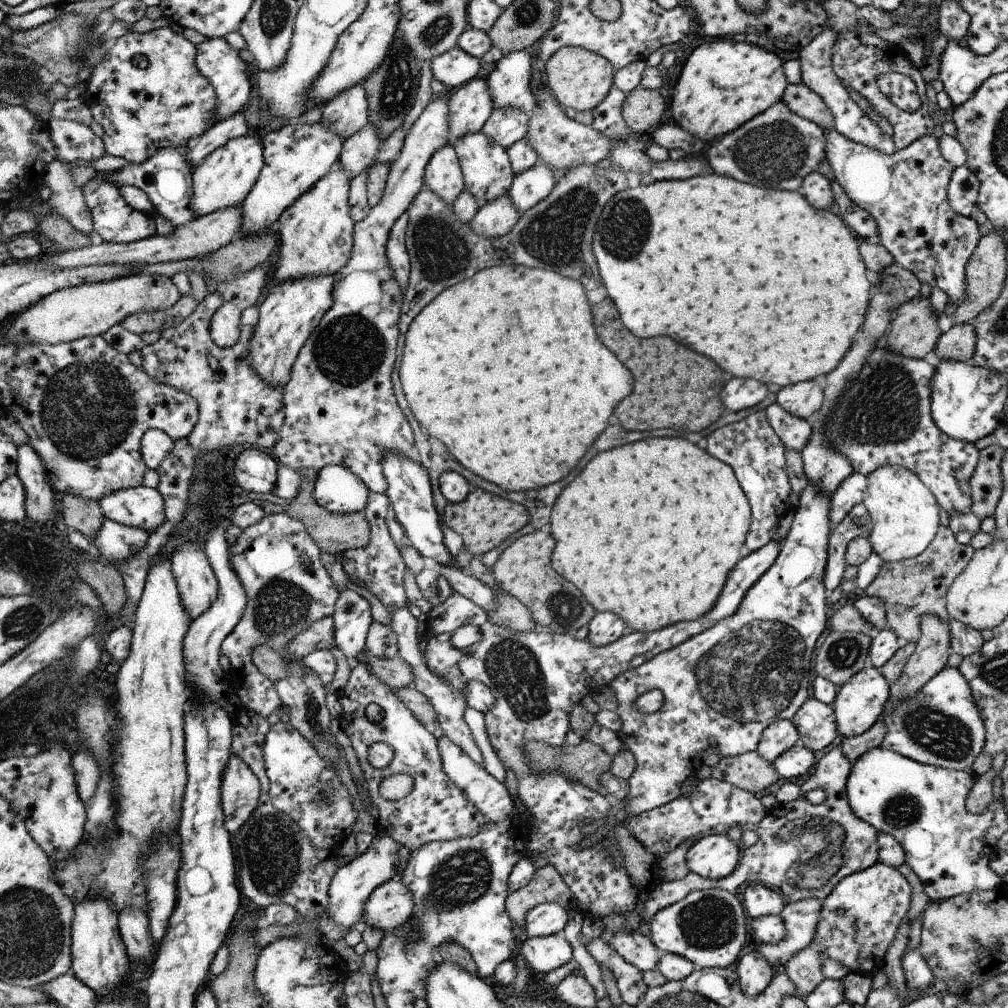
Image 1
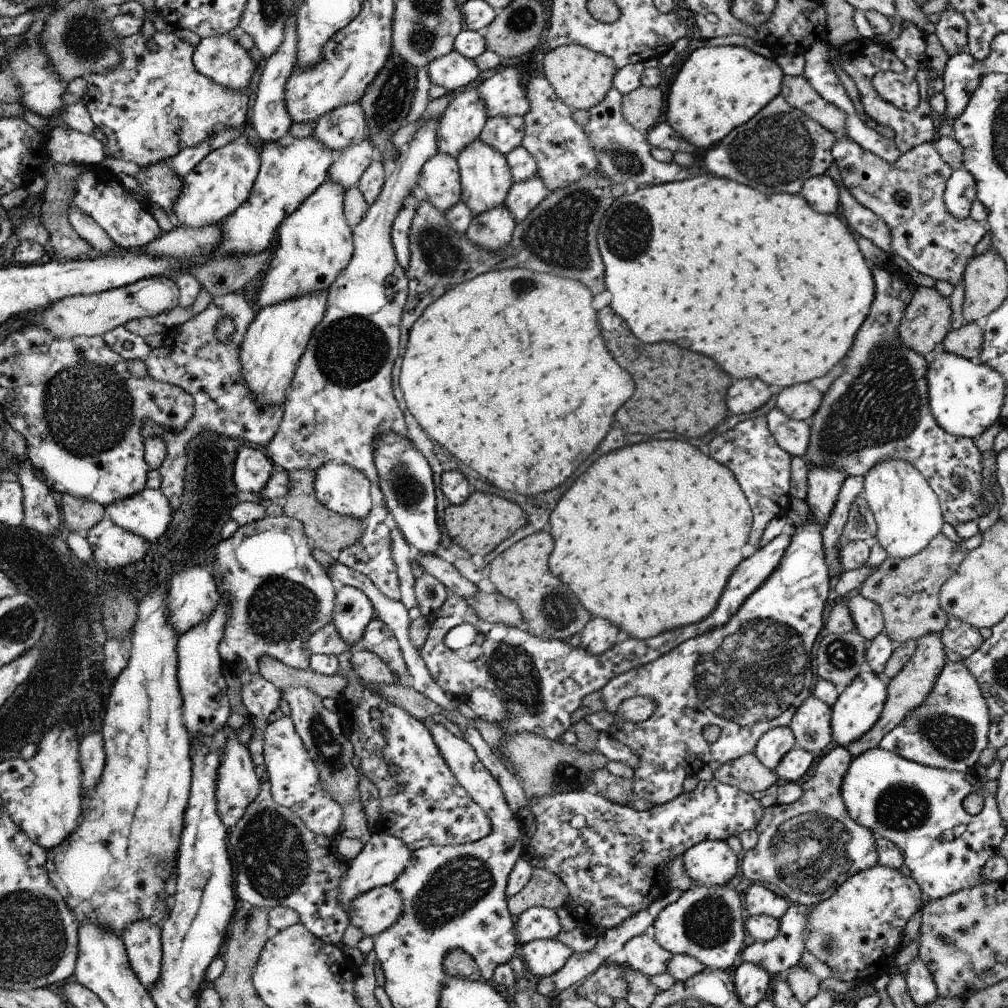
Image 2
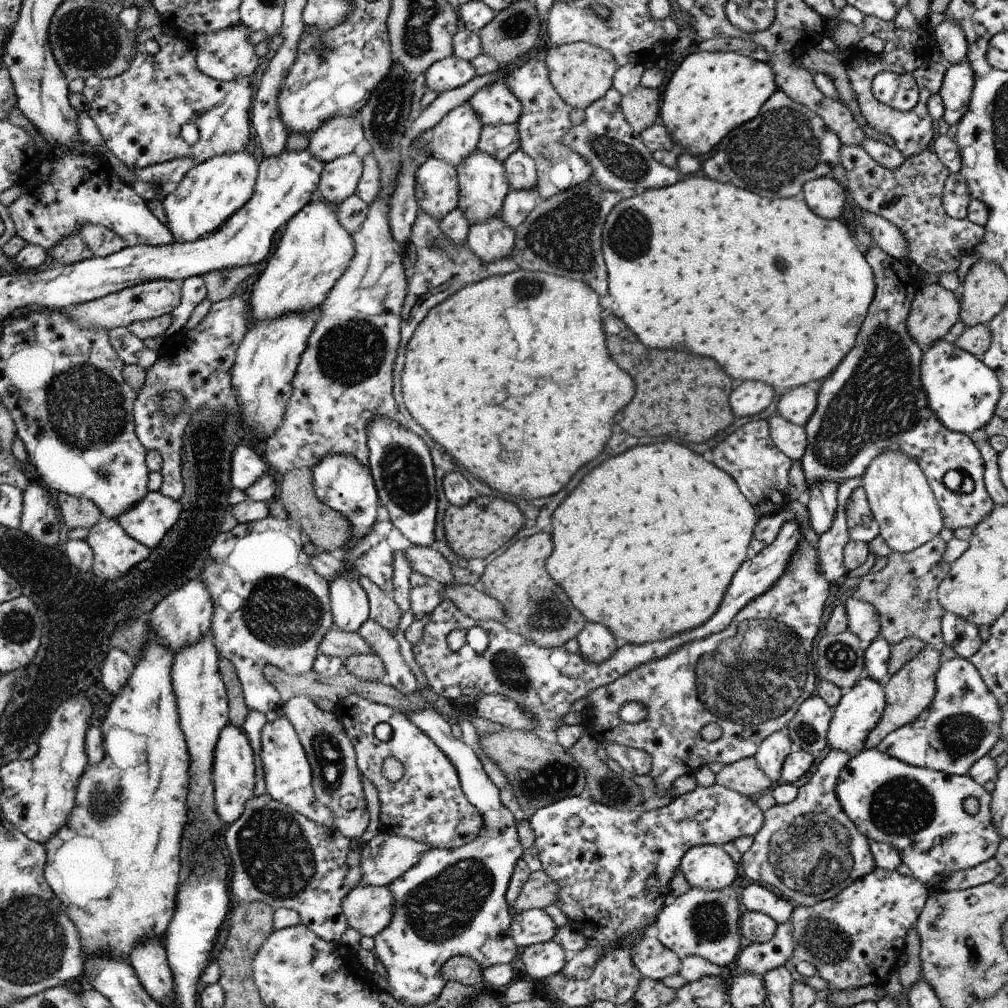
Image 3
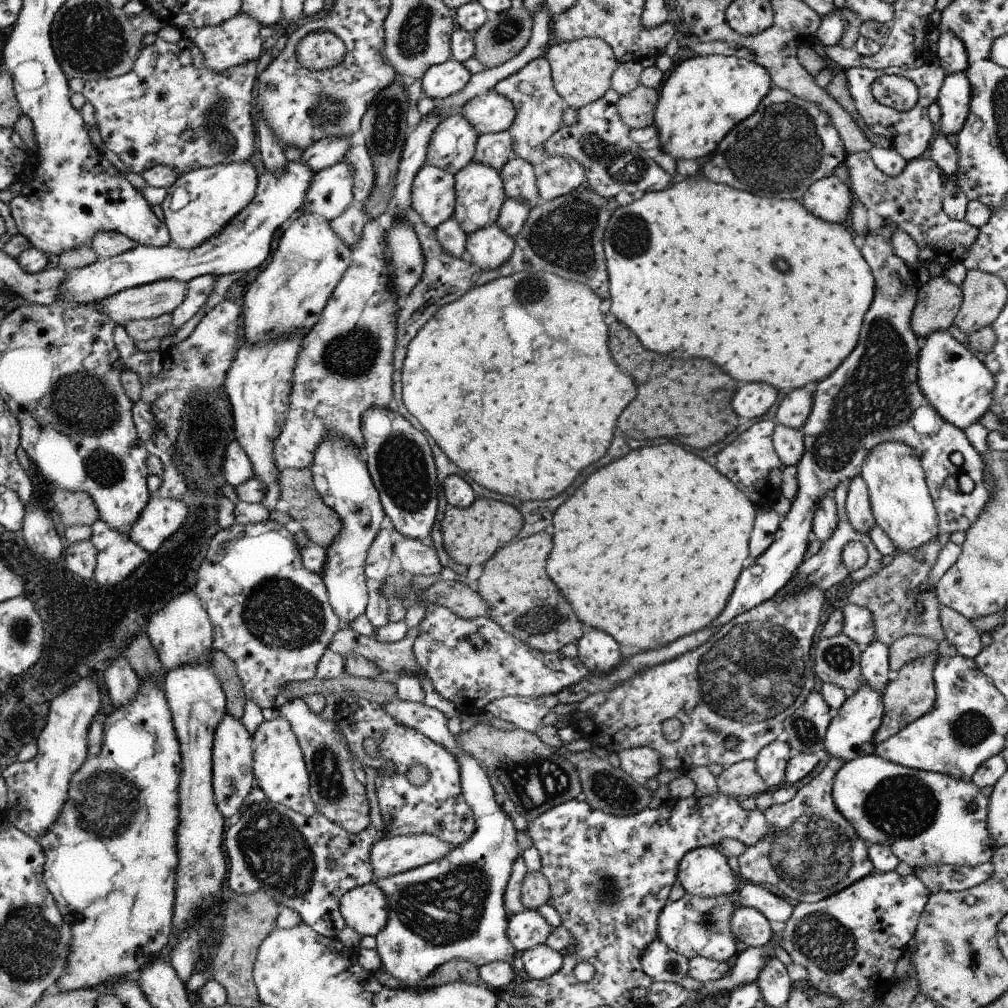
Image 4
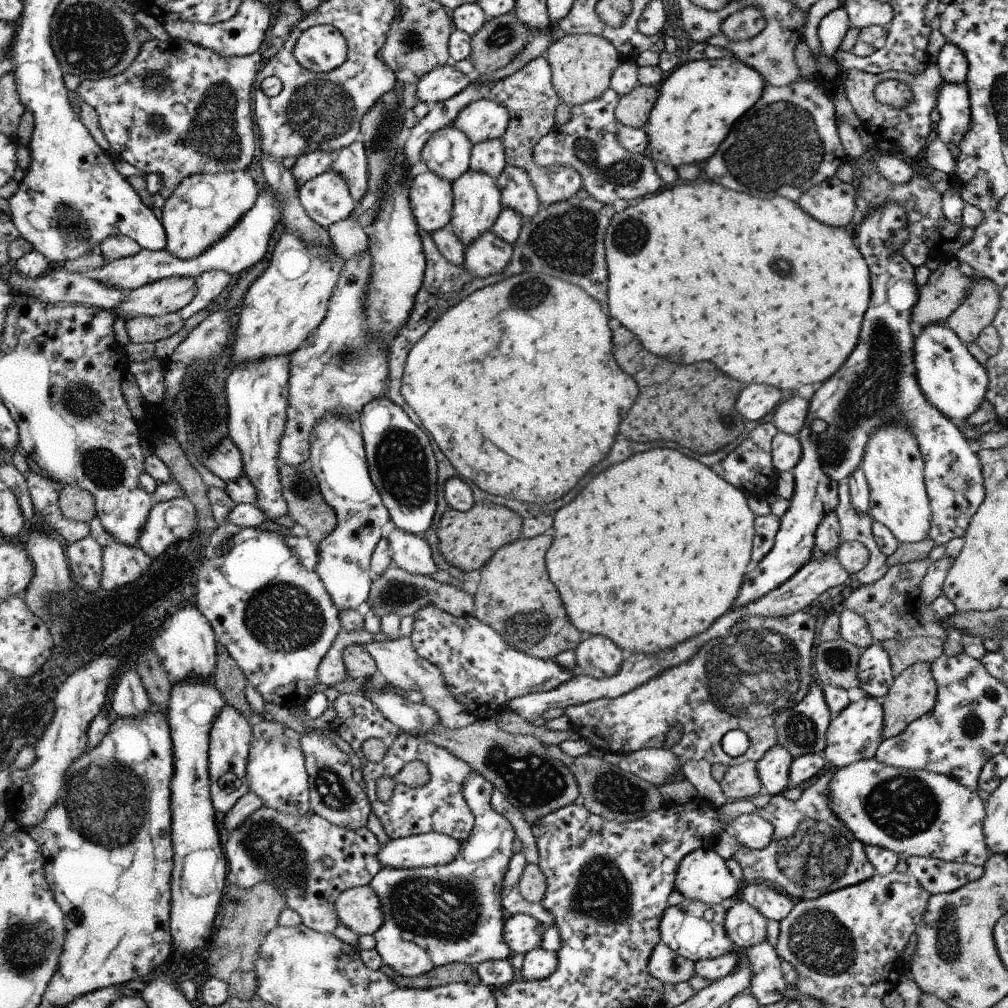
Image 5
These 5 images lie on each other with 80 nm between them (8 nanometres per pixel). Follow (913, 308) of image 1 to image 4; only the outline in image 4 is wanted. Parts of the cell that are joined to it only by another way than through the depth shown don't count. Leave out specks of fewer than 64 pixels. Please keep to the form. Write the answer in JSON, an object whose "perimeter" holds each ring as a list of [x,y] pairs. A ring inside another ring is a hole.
{"perimeter":[[[947,270],[921,285],[917,292],[912,330],[919,340],[934,331],[948,331],[963,301],[961,287],[948,280],[945,276]]]}

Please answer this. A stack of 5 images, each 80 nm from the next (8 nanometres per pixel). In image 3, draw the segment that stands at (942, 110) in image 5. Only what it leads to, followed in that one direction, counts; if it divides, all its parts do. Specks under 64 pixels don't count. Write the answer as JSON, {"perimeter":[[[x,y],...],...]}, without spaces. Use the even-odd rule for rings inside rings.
{"perimeter":[[[968,60],[946,67],[937,98],[945,108],[944,120],[953,129],[968,112],[975,74]]]}

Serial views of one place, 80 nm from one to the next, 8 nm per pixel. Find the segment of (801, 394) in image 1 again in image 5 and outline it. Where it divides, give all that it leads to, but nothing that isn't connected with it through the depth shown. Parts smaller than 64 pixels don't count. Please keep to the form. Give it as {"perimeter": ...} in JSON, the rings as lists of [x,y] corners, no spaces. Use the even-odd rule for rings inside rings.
{"perimeter":[[[794,394],[776,410],[773,424],[784,434],[797,435],[804,426],[808,411],[809,401]]]}

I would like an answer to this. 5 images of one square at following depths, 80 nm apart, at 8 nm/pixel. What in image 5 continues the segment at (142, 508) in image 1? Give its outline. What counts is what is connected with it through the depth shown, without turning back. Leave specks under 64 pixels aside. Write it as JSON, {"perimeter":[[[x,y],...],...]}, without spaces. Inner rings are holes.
{"perimeter":[[[186,496],[154,502],[138,546],[154,559],[196,534],[197,509]]]}

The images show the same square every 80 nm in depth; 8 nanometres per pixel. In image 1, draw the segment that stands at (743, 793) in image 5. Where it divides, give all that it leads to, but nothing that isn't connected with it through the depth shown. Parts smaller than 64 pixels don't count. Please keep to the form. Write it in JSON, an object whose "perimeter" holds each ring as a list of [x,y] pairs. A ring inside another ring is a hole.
{"perimeter":[[[756,751],[720,758],[711,776],[755,795],[761,795],[762,790],[778,782],[780,777],[774,765]]]}

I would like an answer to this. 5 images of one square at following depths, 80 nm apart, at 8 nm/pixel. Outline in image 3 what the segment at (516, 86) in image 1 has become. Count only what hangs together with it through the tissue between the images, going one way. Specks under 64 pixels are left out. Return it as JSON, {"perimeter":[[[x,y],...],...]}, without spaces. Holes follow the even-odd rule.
{"perimeter":[[[503,80],[484,86],[469,100],[484,126],[511,125],[521,118],[522,103]]]}

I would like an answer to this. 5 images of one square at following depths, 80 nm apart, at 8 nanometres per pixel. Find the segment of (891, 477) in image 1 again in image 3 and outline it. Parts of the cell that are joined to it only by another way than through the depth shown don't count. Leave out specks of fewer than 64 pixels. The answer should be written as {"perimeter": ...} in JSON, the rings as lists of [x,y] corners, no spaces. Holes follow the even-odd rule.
{"perimeter":[[[885,450],[870,461],[862,476],[862,486],[874,518],[879,524],[879,534],[891,546],[892,552],[909,553],[929,540],[939,536],[944,528],[936,497],[927,478],[908,453]]]}

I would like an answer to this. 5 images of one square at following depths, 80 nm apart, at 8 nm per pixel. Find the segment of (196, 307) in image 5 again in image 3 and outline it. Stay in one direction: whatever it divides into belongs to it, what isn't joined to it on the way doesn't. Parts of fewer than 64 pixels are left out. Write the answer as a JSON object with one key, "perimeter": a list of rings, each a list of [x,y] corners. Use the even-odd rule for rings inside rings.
{"perimeter":[[[193,276],[190,279],[183,280],[181,283],[183,296],[181,303],[171,312],[173,322],[168,328],[168,335],[180,332],[184,329],[190,314],[194,308],[206,298],[206,285],[203,276]]]}

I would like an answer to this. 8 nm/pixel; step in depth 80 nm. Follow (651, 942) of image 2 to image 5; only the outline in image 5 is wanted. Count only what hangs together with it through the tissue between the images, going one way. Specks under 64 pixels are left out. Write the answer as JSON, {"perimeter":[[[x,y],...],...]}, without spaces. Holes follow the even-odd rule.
{"perimeter":[[[658,943],[650,960],[650,974],[658,980],[678,984],[695,975],[695,962],[674,952],[664,943]]]}

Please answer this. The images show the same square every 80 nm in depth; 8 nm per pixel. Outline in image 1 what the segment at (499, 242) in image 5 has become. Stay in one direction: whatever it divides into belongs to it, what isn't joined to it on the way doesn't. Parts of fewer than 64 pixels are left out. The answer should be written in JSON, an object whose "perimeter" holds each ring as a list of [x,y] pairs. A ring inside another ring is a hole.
{"perimeter":[[[506,194],[480,206],[468,224],[475,233],[497,239],[512,231],[520,217],[520,212],[514,208],[509,194]]]}

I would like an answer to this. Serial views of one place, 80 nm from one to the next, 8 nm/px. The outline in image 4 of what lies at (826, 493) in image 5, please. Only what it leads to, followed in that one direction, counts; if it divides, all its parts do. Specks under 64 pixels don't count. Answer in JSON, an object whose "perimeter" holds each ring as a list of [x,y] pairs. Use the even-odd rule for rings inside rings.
{"perimeter":[[[884,220],[879,229],[869,229],[862,240],[862,252],[865,259],[873,268],[874,276],[877,277],[877,292],[873,300],[873,306],[865,315],[864,328],[861,331],[861,340],[854,348],[849,358],[829,376],[828,379],[820,380],[817,390],[813,392],[813,403],[810,414],[801,428],[804,433],[804,454],[798,461],[797,479],[798,490],[791,508],[782,518],[774,542],[768,550],[758,558],[752,559],[750,566],[741,572],[740,578],[734,587],[734,596],[726,603],[724,611],[714,619],[710,627],[720,628],[739,614],[762,604],[765,600],[772,599],[777,592],[795,575],[796,569],[808,557],[808,534],[812,532],[812,521],[818,503],[845,480],[851,480],[862,470],[867,454],[870,449],[884,441],[900,441],[910,445],[921,457],[921,465],[925,472],[925,481],[932,497],[934,508],[938,515],[939,534],[965,533],[970,525],[977,520],[978,515],[985,509],[990,500],[990,493],[985,482],[985,464],[981,454],[977,452],[968,441],[962,429],[947,423],[930,406],[928,399],[922,394],[918,376],[918,360],[921,352],[921,340],[910,327],[912,310],[917,306],[917,292],[920,290],[920,280],[912,267],[894,252],[893,234],[899,228],[896,223]],[[960,452],[964,463],[955,466],[950,461],[950,454]],[[962,474],[968,474],[973,478],[974,489],[970,493],[952,491],[946,485],[946,478],[955,476],[959,478]]]}

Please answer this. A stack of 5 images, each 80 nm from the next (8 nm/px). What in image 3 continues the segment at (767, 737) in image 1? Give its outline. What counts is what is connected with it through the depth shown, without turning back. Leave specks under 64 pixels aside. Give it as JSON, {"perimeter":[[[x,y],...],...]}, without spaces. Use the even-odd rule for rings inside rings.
{"perimeter":[[[778,731],[764,740],[756,754],[755,759],[762,772],[771,781],[778,782],[784,768],[785,760],[794,750],[792,741],[786,731]]]}

